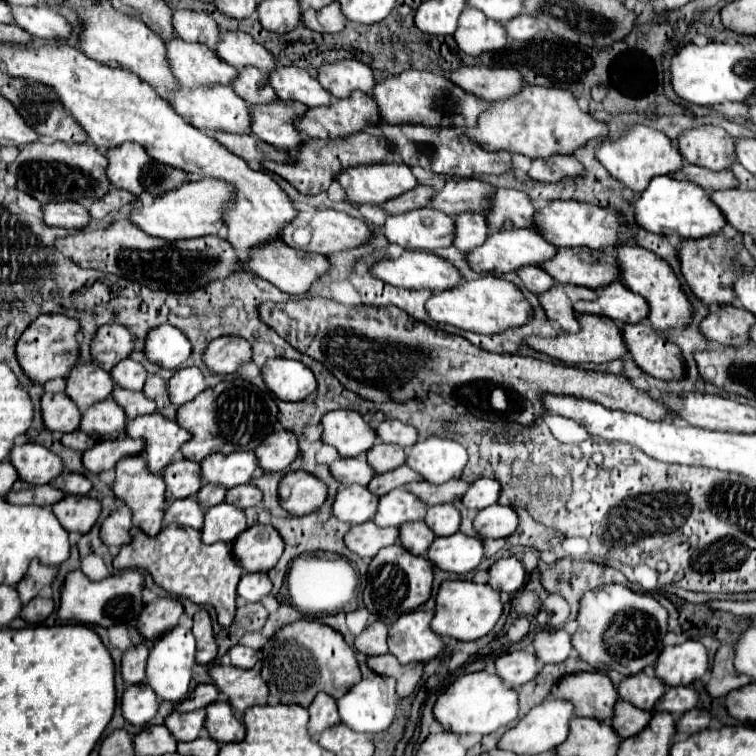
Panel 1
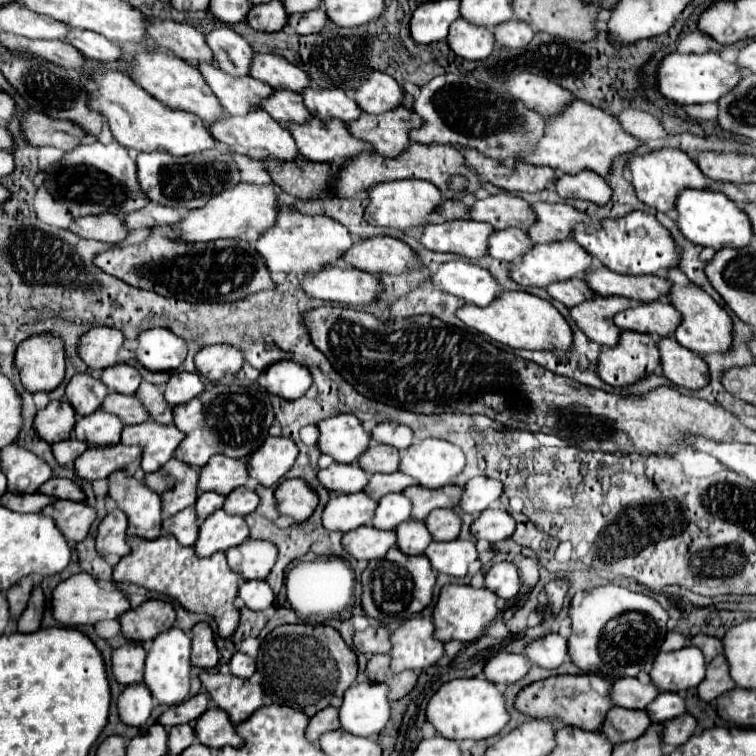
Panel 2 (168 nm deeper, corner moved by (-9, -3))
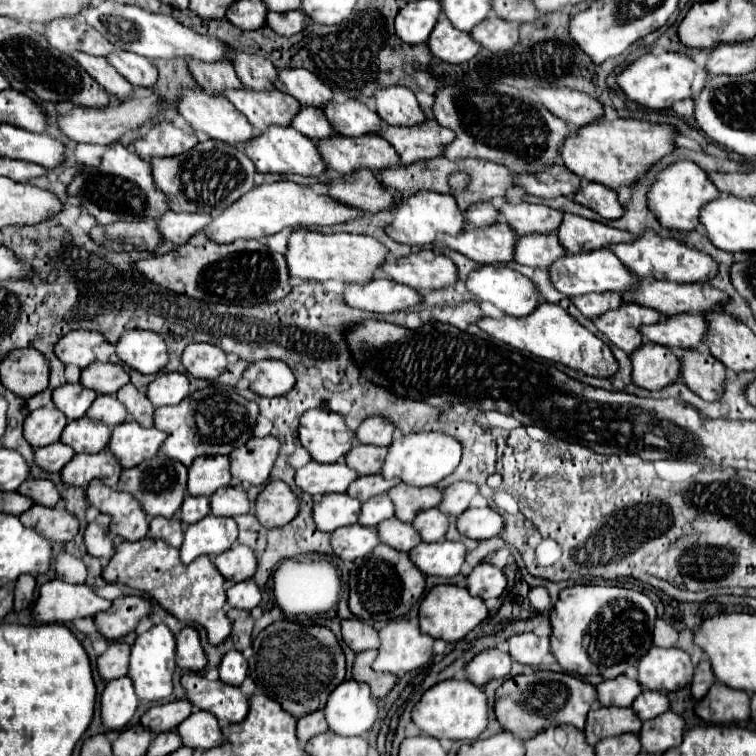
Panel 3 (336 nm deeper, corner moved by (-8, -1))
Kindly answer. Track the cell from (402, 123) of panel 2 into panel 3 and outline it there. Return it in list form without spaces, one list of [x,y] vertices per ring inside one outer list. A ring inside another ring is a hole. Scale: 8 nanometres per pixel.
[[[425,120],[421,126],[389,126],[383,124],[381,138],[385,138],[399,154],[401,164],[413,164],[425,158],[441,156],[441,148],[449,144],[455,134],[439,126],[435,120]]]

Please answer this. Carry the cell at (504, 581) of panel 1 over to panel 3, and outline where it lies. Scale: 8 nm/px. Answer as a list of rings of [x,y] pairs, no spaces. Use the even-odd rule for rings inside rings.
[[[481,562],[475,566],[475,570],[467,576],[467,588],[473,596],[479,596],[483,600],[499,598],[507,588],[507,576],[501,568]]]

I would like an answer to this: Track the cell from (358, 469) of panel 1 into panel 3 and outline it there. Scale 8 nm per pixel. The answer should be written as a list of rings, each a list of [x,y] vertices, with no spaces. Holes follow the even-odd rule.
[[[311,460],[307,466],[299,468],[295,474],[295,482],[301,490],[315,494],[329,494],[329,492],[347,492],[349,484],[357,478],[357,472],[351,470],[345,460],[323,464]]]

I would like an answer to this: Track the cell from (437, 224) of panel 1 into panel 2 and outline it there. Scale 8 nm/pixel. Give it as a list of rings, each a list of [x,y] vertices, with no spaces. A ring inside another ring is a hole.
[[[452,220],[444,224],[428,224],[420,242],[434,252],[454,252],[470,260],[488,254],[488,238],[494,228],[476,220]]]

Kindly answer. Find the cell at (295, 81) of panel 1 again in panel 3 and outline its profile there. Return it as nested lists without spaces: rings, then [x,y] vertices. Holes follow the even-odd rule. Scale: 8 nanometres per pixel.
[[[357,100],[345,102],[327,102],[323,106],[329,124],[345,136],[361,136],[361,134],[377,134],[383,126],[383,120],[377,112],[369,110],[365,104]]]

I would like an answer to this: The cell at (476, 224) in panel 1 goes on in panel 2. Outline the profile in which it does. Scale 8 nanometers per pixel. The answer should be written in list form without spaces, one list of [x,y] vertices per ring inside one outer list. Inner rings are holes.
[[[508,228],[508,230],[494,232],[490,236],[488,254],[502,262],[514,262],[514,260],[520,260],[532,246],[534,244],[524,230]]]

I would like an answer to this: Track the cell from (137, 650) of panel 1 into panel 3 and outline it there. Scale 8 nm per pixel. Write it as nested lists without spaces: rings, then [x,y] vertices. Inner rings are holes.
[[[111,642],[107,652],[97,658],[97,670],[103,680],[115,680],[129,672],[129,654],[131,646],[125,642]]]

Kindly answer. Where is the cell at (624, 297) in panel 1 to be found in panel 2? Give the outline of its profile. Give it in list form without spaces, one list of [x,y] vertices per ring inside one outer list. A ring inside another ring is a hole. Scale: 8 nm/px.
[[[638,302],[630,310],[614,316],[614,324],[622,330],[668,338],[674,336],[676,328],[682,324],[682,316],[670,302]]]

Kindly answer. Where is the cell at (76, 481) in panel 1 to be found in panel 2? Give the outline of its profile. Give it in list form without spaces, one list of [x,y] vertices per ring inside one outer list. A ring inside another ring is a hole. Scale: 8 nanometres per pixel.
[[[50,478],[38,488],[38,492],[60,498],[60,500],[72,500],[72,502],[84,502],[86,498],[84,492],[68,478]]]

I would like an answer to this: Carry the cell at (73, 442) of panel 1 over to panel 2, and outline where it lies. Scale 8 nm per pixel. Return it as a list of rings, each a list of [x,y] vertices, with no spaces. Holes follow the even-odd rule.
[[[68,438],[68,440],[62,440],[62,442],[56,442],[52,446],[52,454],[56,458],[58,464],[66,466],[66,464],[72,464],[88,446],[76,438]]]

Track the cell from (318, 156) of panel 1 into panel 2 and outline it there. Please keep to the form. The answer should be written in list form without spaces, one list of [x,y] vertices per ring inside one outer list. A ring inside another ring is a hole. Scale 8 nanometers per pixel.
[[[410,144],[408,152],[404,152],[398,158],[384,158],[380,154],[362,154],[356,158],[350,158],[346,164],[342,164],[342,176],[338,176],[338,184],[334,184],[334,194],[338,198],[356,198],[358,192],[367,192],[368,188],[372,188],[374,184],[382,184],[382,182],[392,182],[392,180],[406,180],[406,178],[420,178],[420,180],[428,180],[432,184],[436,184],[440,188],[440,192],[450,198],[450,190],[448,190],[448,180],[452,174],[464,174],[470,182],[468,192],[476,192],[480,188],[480,180],[478,174],[474,174],[474,170],[470,170],[470,166],[464,160],[464,154],[454,148],[454,146],[442,146],[442,144]]]

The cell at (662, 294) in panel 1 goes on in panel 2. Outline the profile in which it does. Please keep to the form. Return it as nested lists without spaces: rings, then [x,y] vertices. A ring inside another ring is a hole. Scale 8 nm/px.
[[[670,270],[668,272],[668,280],[672,280],[674,288],[670,292],[670,304],[674,304],[678,308],[678,312],[682,314],[682,324],[678,326],[674,338],[686,346],[688,350],[706,356],[706,354],[714,354],[714,352],[730,352],[732,350],[732,334],[734,334],[734,324],[730,314],[718,306],[704,290],[700,290],[698,286],[694,286],[684,272]]]

